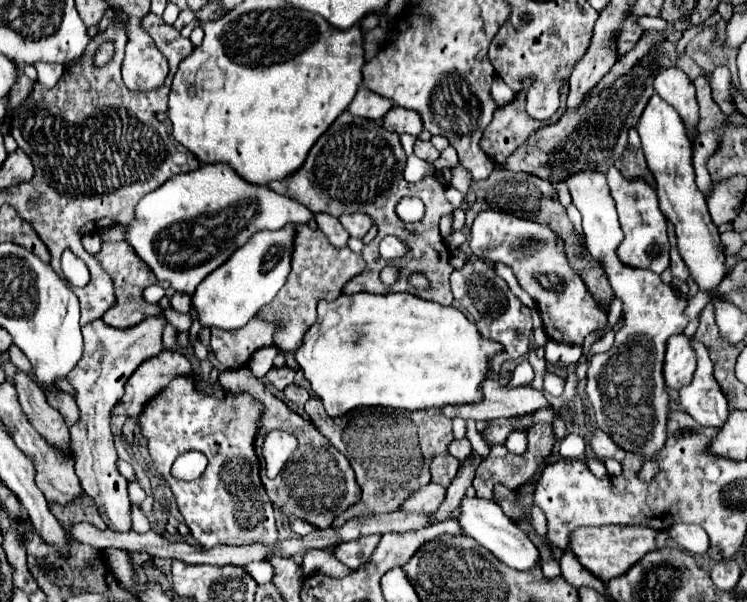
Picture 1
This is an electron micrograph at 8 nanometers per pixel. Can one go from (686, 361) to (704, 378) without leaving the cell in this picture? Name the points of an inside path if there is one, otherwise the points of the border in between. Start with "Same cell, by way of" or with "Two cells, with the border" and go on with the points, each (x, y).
Two cells, with the border (677, 393), (684, 386), (687, 386), (688, 384), (692, 383), (697, 368), (697, 358), (693, 346), (691, 345), (691, 338)

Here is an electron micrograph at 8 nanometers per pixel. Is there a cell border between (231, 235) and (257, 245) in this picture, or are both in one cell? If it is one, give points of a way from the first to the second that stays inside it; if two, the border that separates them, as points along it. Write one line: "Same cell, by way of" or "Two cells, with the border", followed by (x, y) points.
Two cells, with the border (226, 263), (226, 260), (229, 260), (230, 256), (238, 248), (246, 244), (255, 233), (280, 229)

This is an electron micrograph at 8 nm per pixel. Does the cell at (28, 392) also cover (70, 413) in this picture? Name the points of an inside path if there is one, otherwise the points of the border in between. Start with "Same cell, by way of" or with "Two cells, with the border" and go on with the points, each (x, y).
Two cells, with the border (40, 386), (47, 396), (48, 404), (62, 413), (64, 422), (69, 427)

